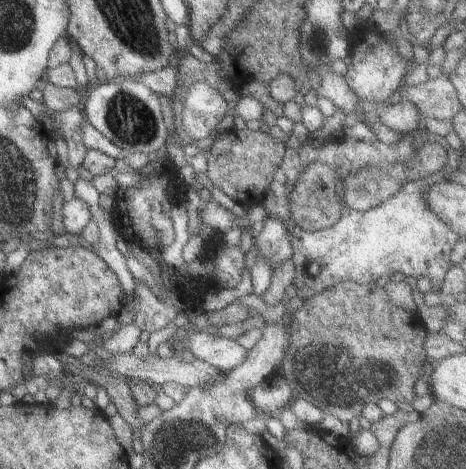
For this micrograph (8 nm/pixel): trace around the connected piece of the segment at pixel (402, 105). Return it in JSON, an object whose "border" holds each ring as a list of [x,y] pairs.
{"border":[[[404,99],[392,106],[383,106],[378,114],[382,123],[402,135],[417,130],[420,121],[418,108],[409,100]]]}

